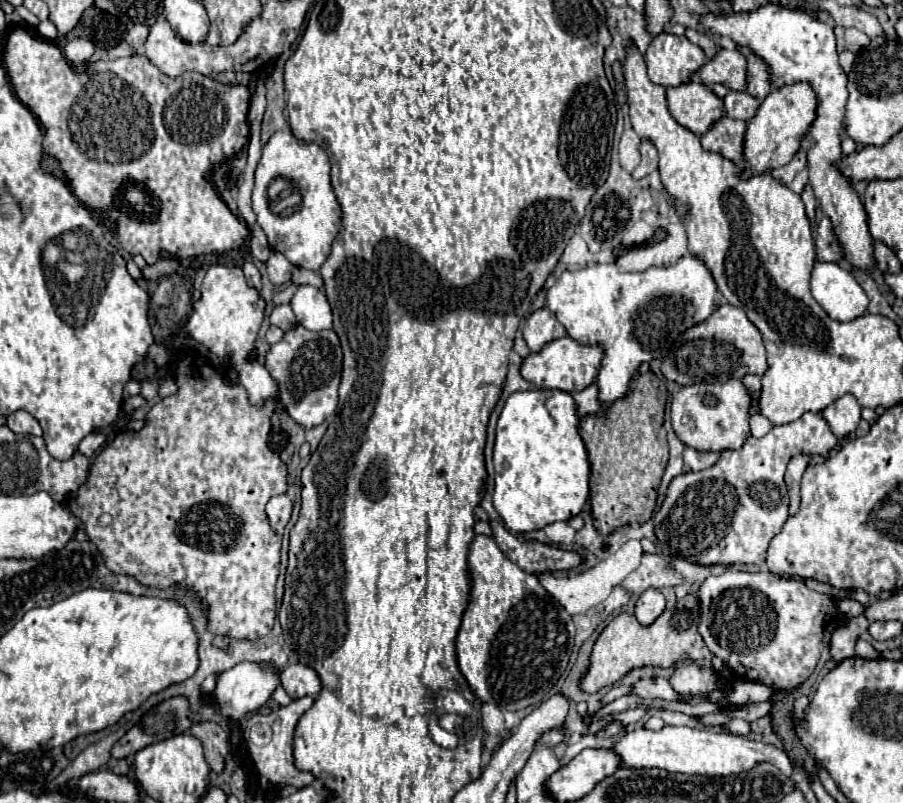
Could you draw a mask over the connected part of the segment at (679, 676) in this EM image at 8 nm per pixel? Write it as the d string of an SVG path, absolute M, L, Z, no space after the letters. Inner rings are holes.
M696 663L678 667L672 677L670 677L672 687L682 693L682 695L698 695L698 693L708 693L718 687L718 677L710 667L700 667Z

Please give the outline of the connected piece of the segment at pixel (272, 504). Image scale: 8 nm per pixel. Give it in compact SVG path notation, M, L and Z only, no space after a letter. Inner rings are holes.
M284 493L284 495L276 495L268 501L266 505L266 515L268 515L268 523L274 531L282 533L284 527L288 525L290 521L290 515L292 515L292 501L290 497Z

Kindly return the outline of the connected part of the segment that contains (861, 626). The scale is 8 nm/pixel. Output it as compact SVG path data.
M863 615L852 618L844 625L838 627L838 631L832 633L832 639L830 639L830 657L832 661L844 661L848 657L854 655L854 645L856 645L856 639L860 637L860 633L864 633L868 629L868 619Z

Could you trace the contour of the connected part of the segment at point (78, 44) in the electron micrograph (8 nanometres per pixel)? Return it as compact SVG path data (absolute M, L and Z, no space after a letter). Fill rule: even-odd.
M74 39L64 47L64 57L70 63L86 63L94 55L94 45L88 39Z

